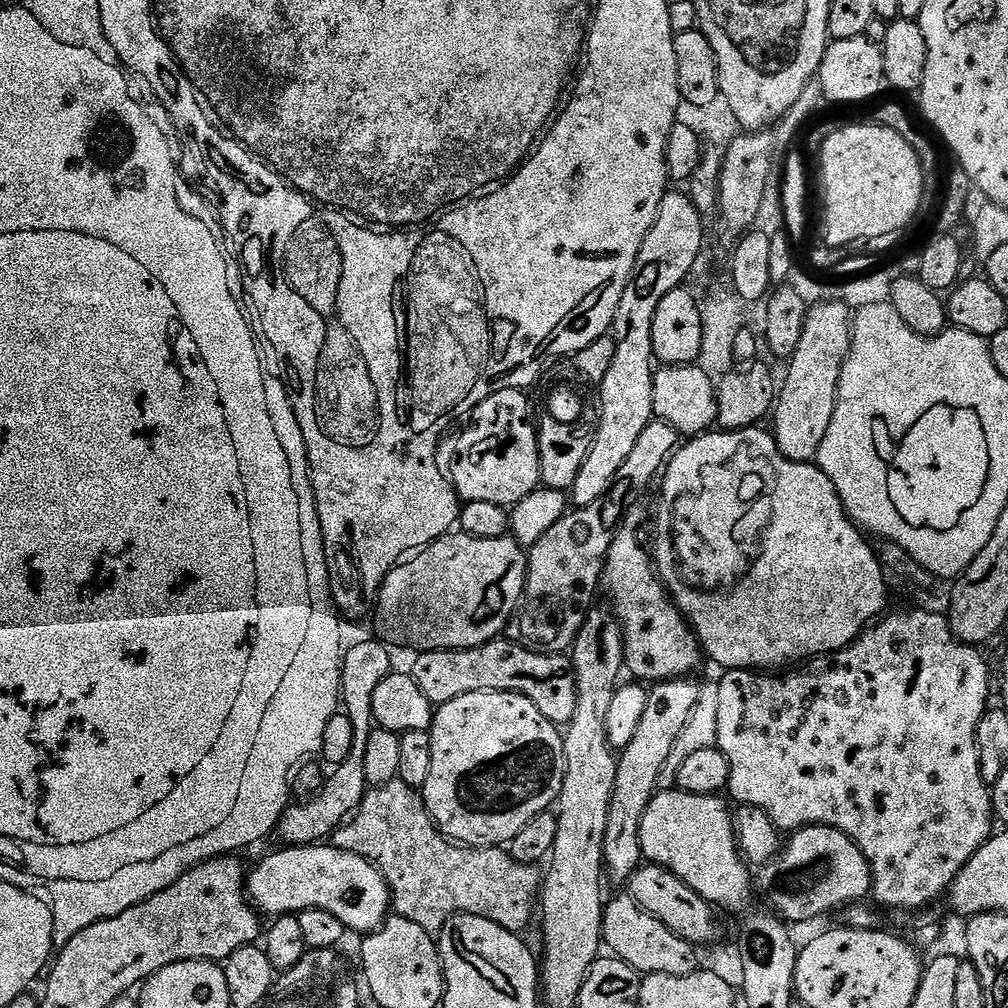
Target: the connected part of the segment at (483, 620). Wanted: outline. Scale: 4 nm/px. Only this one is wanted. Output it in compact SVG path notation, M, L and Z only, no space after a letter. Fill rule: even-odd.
M449 534L435 540L427 548L417 551L407 562L397 564L384 579L378 597L378 636L381 641L392 646L397 644L400 648L416 648L417 653L442 652L489 644L507 629L509 620L524 599L524 584L528 580L525 549L511 538L477 540L467 534L456 535Z

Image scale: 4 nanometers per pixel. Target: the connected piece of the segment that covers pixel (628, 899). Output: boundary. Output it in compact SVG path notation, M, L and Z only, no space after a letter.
M630 894L616 896L604 906L604 938L606 945L615 959L626 962L634 971L641 974L674 974L689 976L698 970L696 964L697 945L686 942L674 934L658 918L654 918Z

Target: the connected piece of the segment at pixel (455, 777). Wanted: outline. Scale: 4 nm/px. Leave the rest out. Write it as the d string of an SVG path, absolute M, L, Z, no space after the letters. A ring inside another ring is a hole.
M471 692L462 694L462 698L454 698L450 702L439 705L432 717L432 745L434 746L434 762L430 766L430 778L426 778L426 786L422 789L424 804L440 833L460 846L470 848L487 848L489 846L511 845L513 838L538 814L549 811L559 801L562 782L564 781L564 737L561 729L552 724L530 698L513 692Z

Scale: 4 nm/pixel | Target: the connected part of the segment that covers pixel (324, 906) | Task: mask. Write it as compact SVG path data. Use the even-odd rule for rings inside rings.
M328 842L281 849L270 853L246 876L246 895L265 917L299 914L317 908L334 914L349 933L359 934L375 932L388 919L392 894L383 874L366 858L333 848Z

